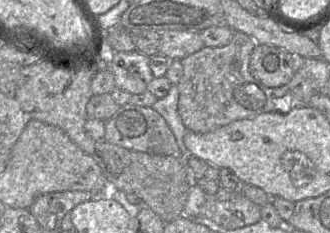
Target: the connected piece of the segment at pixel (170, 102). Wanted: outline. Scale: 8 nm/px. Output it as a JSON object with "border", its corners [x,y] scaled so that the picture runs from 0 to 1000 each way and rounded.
{"border":[[[521,365],[509,403],[494,421],[476,425],[461,459],[503,515],[548,644],[552,691],[567,700],[579,665],[558,618],[558,579],[567,554],[539,489],[539,416],[536,365]]]}

